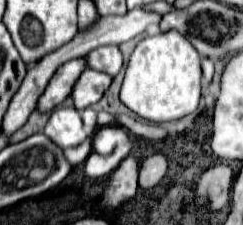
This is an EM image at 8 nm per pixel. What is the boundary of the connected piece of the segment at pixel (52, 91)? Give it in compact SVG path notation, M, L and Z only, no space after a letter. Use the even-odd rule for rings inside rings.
M84 56L82 58L74 58L64 62L56 74L50 78L50 84L46 88L46 92L40 96L38 100L38 110L40 112L50 112L56 106L60 106L70 94L72 94L72 86L76 84L76 78L80 78L80 74L86 70L84 66Z

